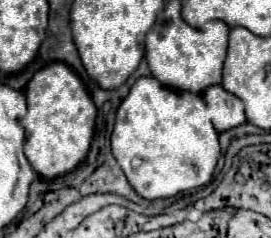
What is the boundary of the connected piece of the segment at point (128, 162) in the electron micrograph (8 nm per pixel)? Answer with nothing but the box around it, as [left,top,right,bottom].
[113,77,219,199]

